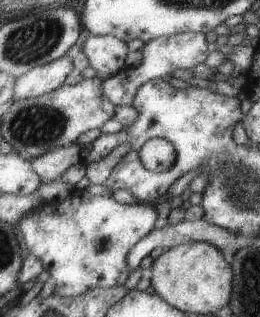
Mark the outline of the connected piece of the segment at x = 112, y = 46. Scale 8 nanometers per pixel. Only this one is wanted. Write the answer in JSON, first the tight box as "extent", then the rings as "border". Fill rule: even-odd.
{"extent":[84,35,129,81],"border":[[[89,35],[84,42],[84,54],[102,81],[124,69],[129,49],[127,42],[112,35]]]}

